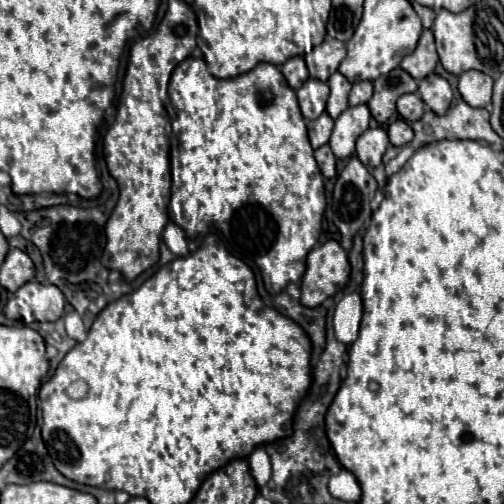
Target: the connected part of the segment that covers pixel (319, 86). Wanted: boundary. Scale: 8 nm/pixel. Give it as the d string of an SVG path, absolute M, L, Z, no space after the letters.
M307 79L301 89L297 89L299 107L305 119L317 119L327 105L329 99L329 85L317 79Z

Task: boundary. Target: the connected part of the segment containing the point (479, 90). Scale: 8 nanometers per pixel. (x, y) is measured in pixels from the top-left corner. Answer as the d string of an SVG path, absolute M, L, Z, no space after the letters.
M465 71L459 75L457 89L465 103L473 107L485 107L491 101L493 79L481 71Z

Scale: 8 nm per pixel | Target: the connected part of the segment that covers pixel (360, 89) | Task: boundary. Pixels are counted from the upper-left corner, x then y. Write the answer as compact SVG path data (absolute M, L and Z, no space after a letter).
M357 81L357 83L353 83L353 89L349 93L349 105L367 103L371 95L373 95L373 83L371 81Z

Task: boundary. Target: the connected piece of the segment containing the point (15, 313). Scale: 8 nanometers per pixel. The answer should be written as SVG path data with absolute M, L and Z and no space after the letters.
M29 281L25 287L9 297L5 316L26 324L34 321L55 322L63 317L63 309L65 297L55 285L41 285L37 281Z

